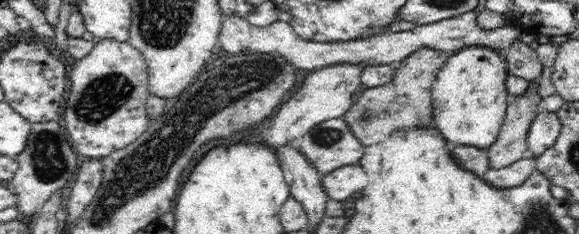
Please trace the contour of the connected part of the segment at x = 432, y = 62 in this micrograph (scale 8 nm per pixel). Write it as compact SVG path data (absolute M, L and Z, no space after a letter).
M420 49L396 65L390 83L374 89L364 89L354 97L352 106L341 116L353 136L365 147L385 143L394 131L427 129L433 126L430 90L438 72L451 57L451 53L434 49Z

